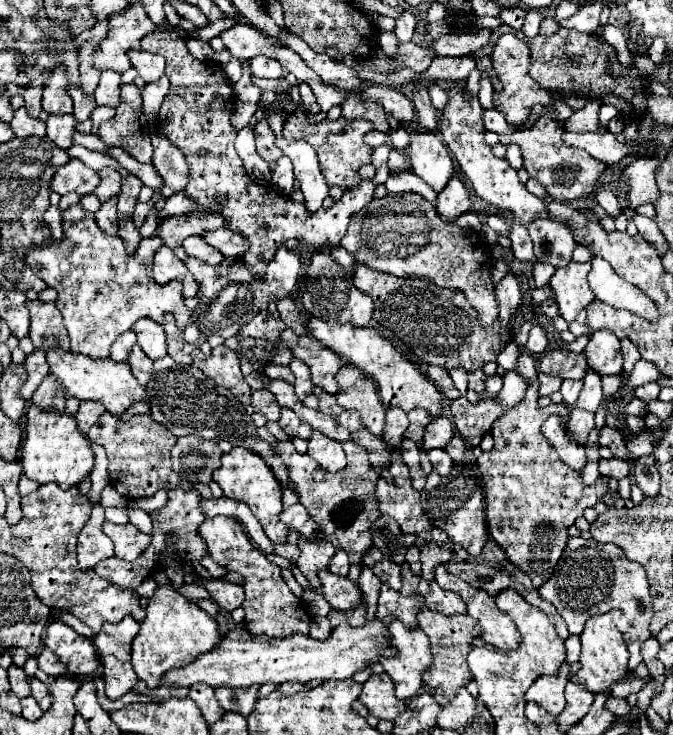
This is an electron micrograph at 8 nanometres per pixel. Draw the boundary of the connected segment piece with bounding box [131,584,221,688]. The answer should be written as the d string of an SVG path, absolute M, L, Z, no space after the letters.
M171 584L158 586L155 594L149 598L145 610L147 616L141 622L141 630L131 644L131 656L137 676L145 680L149 688L159 686L159 678L163 676L163 672L193 662L199 654L209 652L221 640L221 632L217 628L215 618L211 618L193 600L187 600L177 590L173 590Z

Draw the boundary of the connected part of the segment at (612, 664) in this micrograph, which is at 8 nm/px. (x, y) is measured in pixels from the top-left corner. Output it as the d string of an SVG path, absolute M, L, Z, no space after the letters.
M613 610L601 616L593 616L587 620L585 630L581 632L581 656L579 656L579 672L571 676L571 680L583 684L589 692L597 694L597 692L607 692L617 680L621 680L629 670L627 670L627 660L629 660L629 650L623 642L623 636L617 628L617 620L621 618L621 612Z

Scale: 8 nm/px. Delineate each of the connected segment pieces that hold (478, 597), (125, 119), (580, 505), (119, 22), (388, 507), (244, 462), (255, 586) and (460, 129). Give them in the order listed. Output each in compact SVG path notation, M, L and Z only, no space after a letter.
M441 564L435 568L435 582L441 582L445 590L457 592L465 600L467 614L481 624L481 638L487 644L503 650L517 648L521 636L513 624L513 618L495 606L493 596L481 588L471 588L461 578L449 574Z
M123 84L121 104L115 118L101 122L97 134L107 146L123 148L137 162L151 162L153 146L143 124L145 116L141 110L141 92L135 84Z
M519 354L515 364L517 374L527 376L527 394L521 404L507 408L491 428L495 446L491 452L477 458L481 476L485 478L487 522L493 540L505 550L509 560L517 564L541 588L553 574L555 564L567 542L567 528L583 516L583 510L595 506L609 490L607 478L599 478L593 486L583 486L581 476L567 468L555 448L541 434L541 424L547 416L559 414L569 420L569 408L551 404L545 410L537 408L537 362L529 354Z
M133 4L123 12L109 16L107 22L109 32L93 52L93 68L99 72L113 70L121 74L131 68L127 50L139 50L139 40L157 30L157 24L149 20L141 4Z
M389 466L389 474L393 476L393 486L385 484L383 478L375 488L375 496L379 500L379 508L383 516L391 516L403 532L413 532L420 534L418 536L426 537L426 540L434 540L439 545L448 539L447 533L428 522L421 510L421 502L419 502L419 492L415 488L411 488L411 480L409 480L409 470L405 474L405 468L399 466Z
M233 448L229 454L221 456L221 468L213 472L213 480L221 486L223 494L227 498L245 502L255 518L261 522L265 534L273 542L285 542L289 528L279 520L279 514L283 510L281 504L281 484L277 484L277 478L273 476L273 470L257 456L255 452L249 452L247 448Z
M215 516L207 518L205 524L199 526L199 534L203 536L207 550L211 558L223 566L225 570L235 570L243 576L243 588L245 588L245 626L253 634L267 634L277 638L287 638L293 634L309 634L311 616L307 608L301 604L301 598L297 598L285 580L281 578L281 568L275 566L265 558L265 554L255 548L245 528L235 520L227 516Z
M463 86L449 88L449 104L443 110L443 122L439 126L439 132L443 134L443 142L457 158L463 174L471 180L477 196L481 196L485 202L493 204L495 208L511 212L523 224L529 224L533 218L549 218L543 202L519 182L517 170L513 170L505 158L497 158L491 146L487 146L485 142L487 128L483 126L483 112L485 110L477 98L473 98L471 102L465 102Z

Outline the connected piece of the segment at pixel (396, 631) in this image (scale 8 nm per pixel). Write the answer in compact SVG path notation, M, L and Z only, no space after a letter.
M397 618L387 622L385 628L393 642L395 656L381 654L379 662L383 664L385 672L391 676L397 698L407 700L411 696L417 696L423 688L421 672L431 662L429 638L425 638L425 634L419 628L405 626Z

